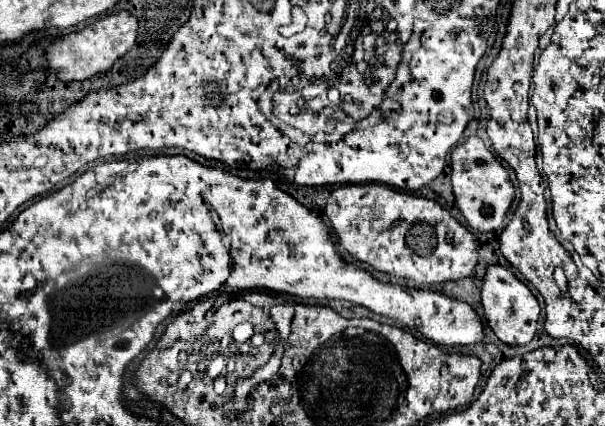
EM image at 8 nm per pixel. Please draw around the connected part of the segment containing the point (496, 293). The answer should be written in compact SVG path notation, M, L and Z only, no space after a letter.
M490 265L486 269L482 283L482 309L488 327L506 345L526 345L536 335L540 305L532 295L532 291L508 267Z

